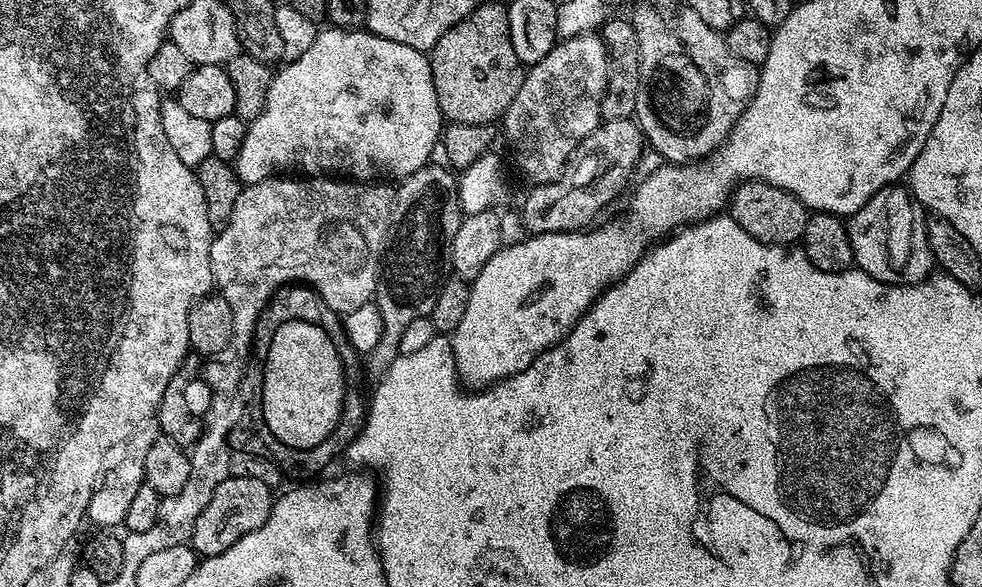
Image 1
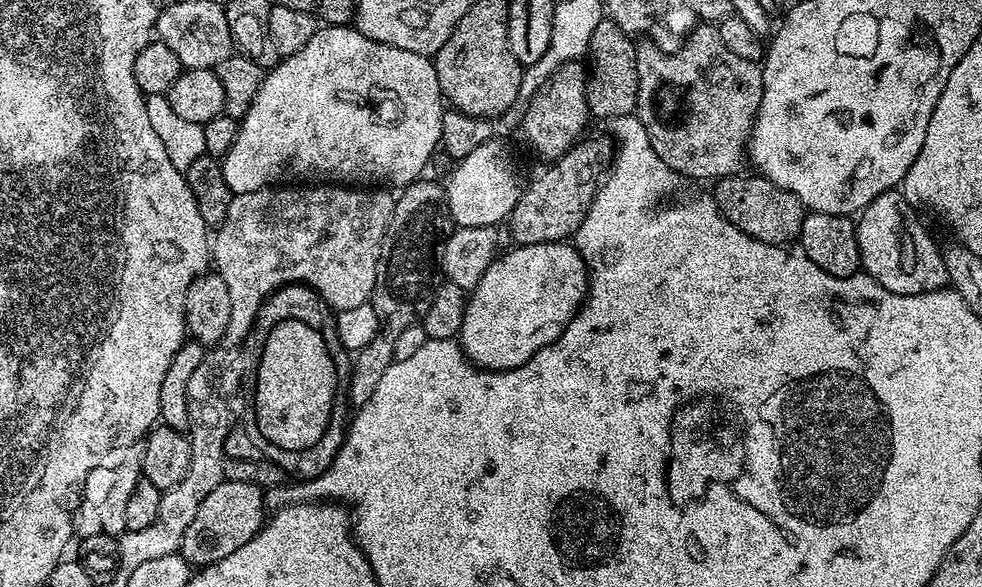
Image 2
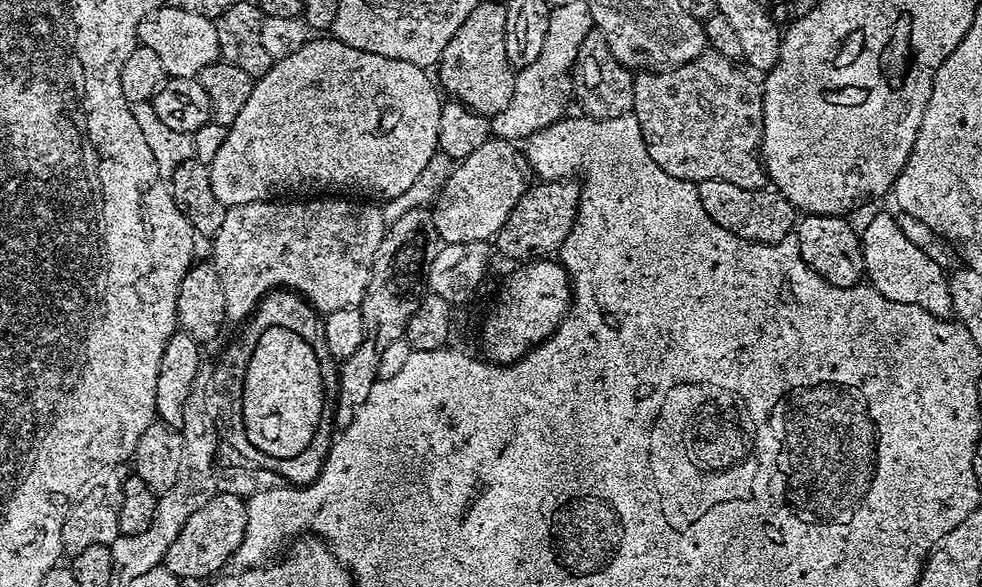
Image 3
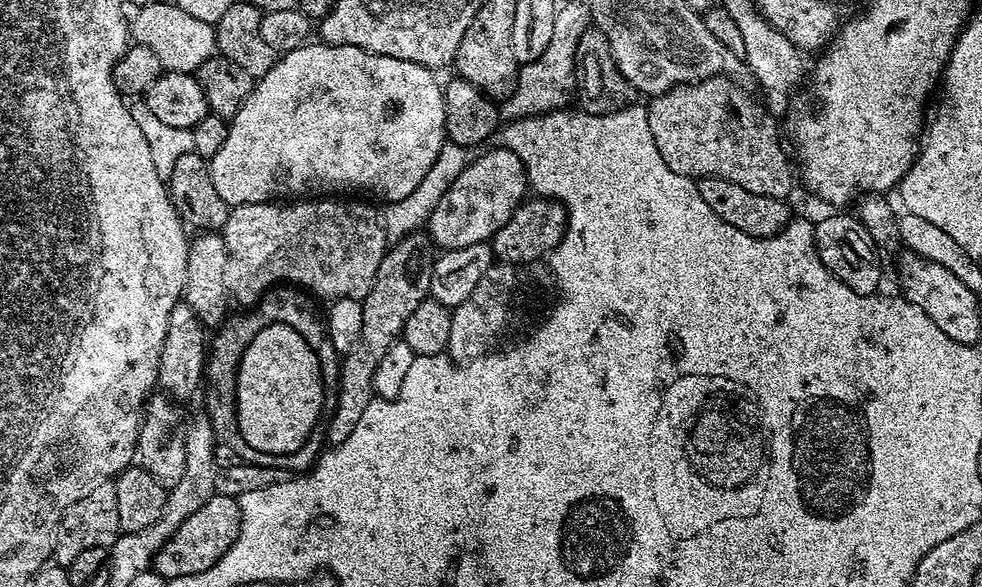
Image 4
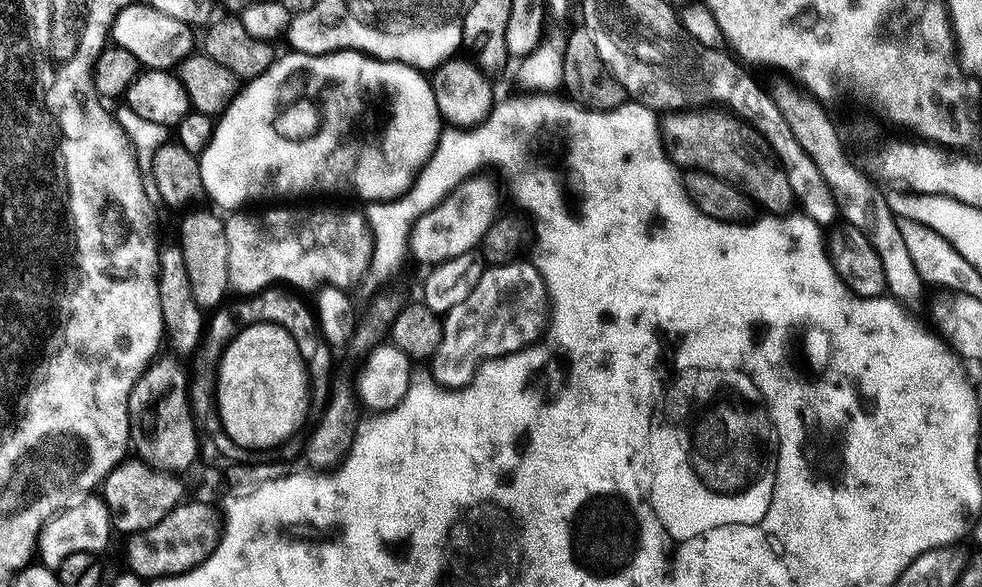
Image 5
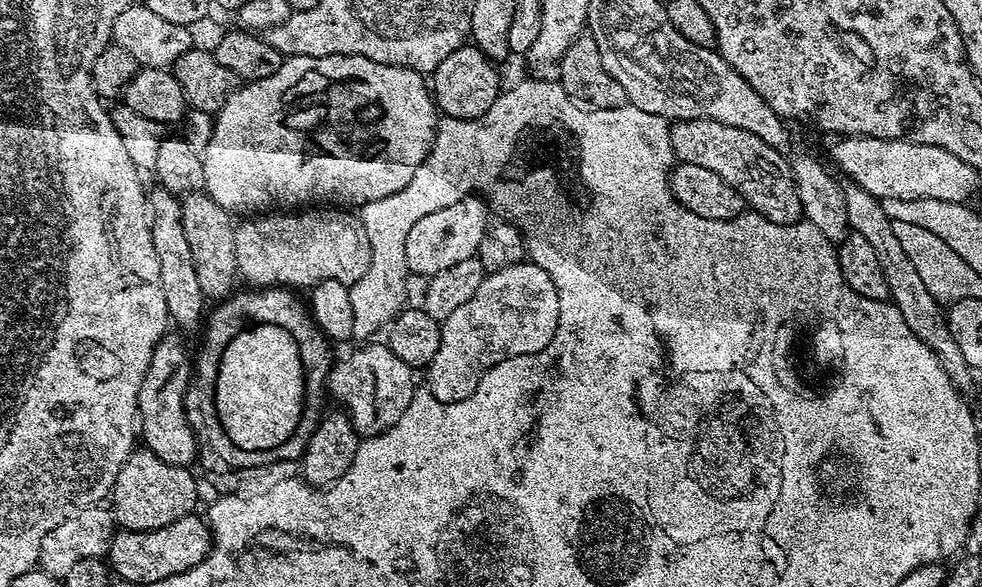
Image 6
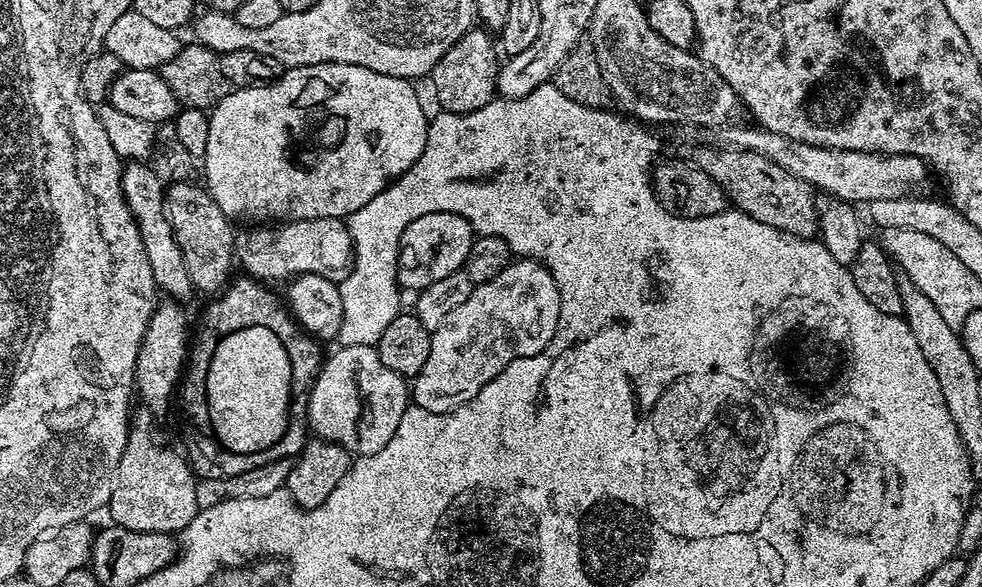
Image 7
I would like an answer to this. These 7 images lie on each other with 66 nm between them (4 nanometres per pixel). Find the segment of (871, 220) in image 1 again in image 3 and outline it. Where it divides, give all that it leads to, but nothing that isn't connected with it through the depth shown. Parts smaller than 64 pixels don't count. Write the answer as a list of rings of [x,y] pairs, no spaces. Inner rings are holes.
[[[880,212],[862,228],[862,243],[867,279],[887,300],[918,304],[936,316],[948,318],[953,315],[949,273],[944,273],[943,266],[931,256],[931,251],[906,238],[893,213]]]

